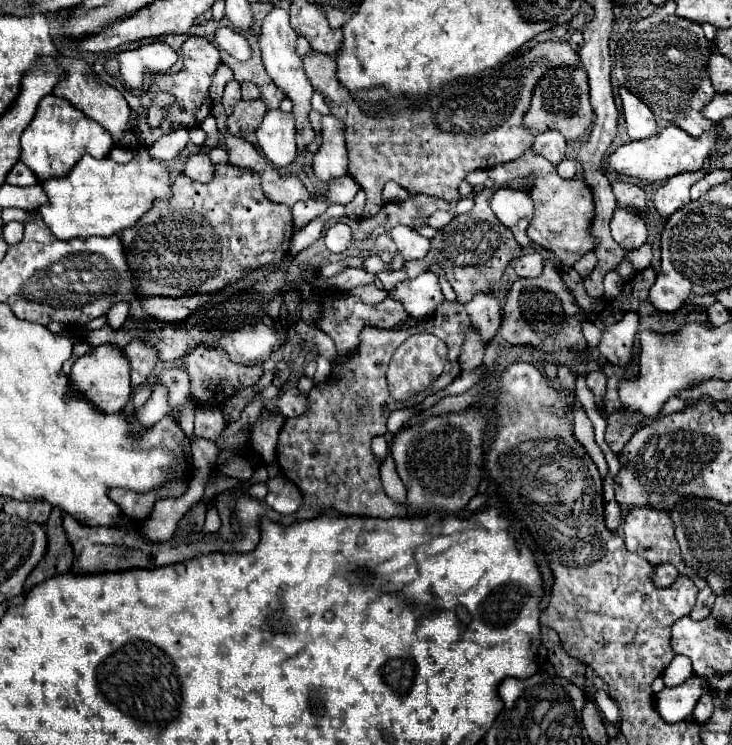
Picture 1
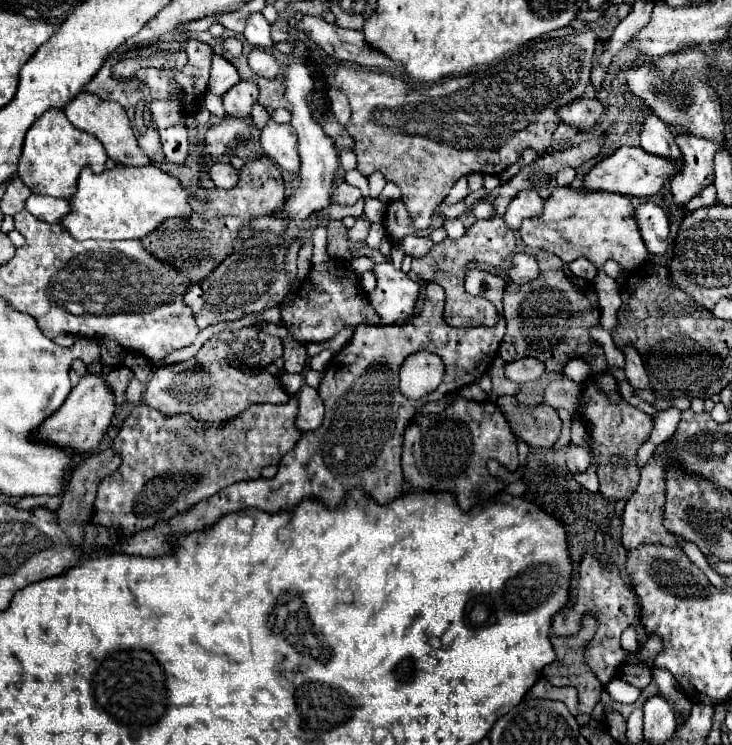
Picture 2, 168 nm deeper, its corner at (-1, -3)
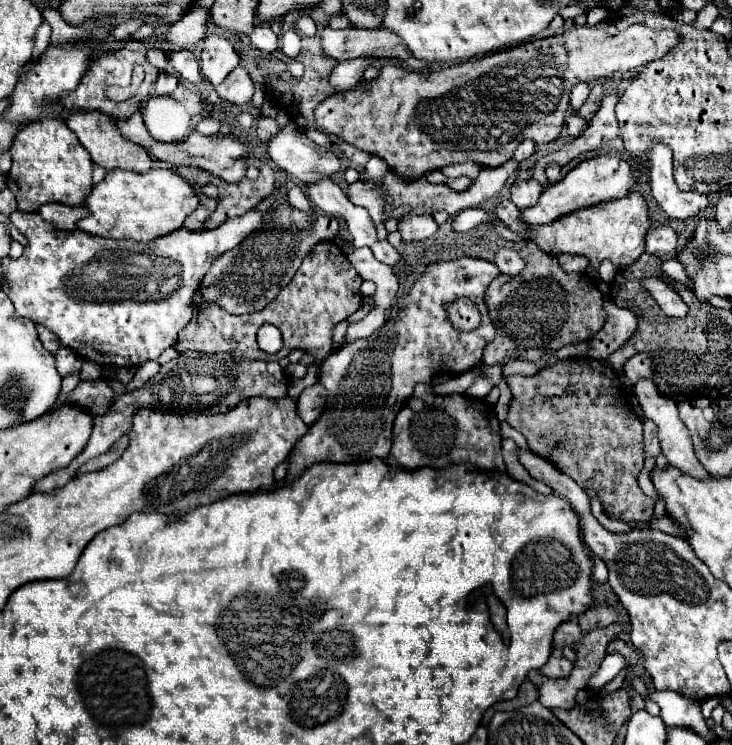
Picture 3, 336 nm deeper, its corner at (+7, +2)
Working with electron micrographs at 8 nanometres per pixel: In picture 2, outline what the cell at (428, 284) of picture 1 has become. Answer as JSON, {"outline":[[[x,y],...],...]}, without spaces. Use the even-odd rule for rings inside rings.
{"outline":[[[392,262],[374,264],[372,272],[378,286],[368,296],[368,300],[380,316],[380,326],[390,326],[412,316],[414,304],[420,294],[420,284],[402,270],[396,270]]]}

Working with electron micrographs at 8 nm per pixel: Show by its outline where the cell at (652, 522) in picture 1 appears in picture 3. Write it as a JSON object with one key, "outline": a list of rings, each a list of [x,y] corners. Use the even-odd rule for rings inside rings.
{"outline":[[[644,421],[644,457],[658,457],[660,455],[660,443],[656,435],[656,425],[652,421]]]}

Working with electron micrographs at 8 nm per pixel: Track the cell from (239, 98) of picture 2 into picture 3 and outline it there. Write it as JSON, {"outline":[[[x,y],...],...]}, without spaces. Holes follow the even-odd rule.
{"outline":[[[238,65],[238,67],[216,87],[216,91],[218,91],[218,97],[220,97],[222,101],[226,101],[226,103],[230,103],[230,105],[242,107],[242,105],[250,103],[250,99],[252,99],[252,95],[254,95],[254,83],[252,83],[248,71]]]}

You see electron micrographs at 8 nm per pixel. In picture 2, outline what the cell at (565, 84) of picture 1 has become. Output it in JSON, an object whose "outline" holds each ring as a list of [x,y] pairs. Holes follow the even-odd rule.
{"outline":[[[582,98],[564,108],[560,108],[560,118],[568,124],[574,124],[580,130],[588,130],[598,124],[604,116],[604,104],[598,98]]]}

